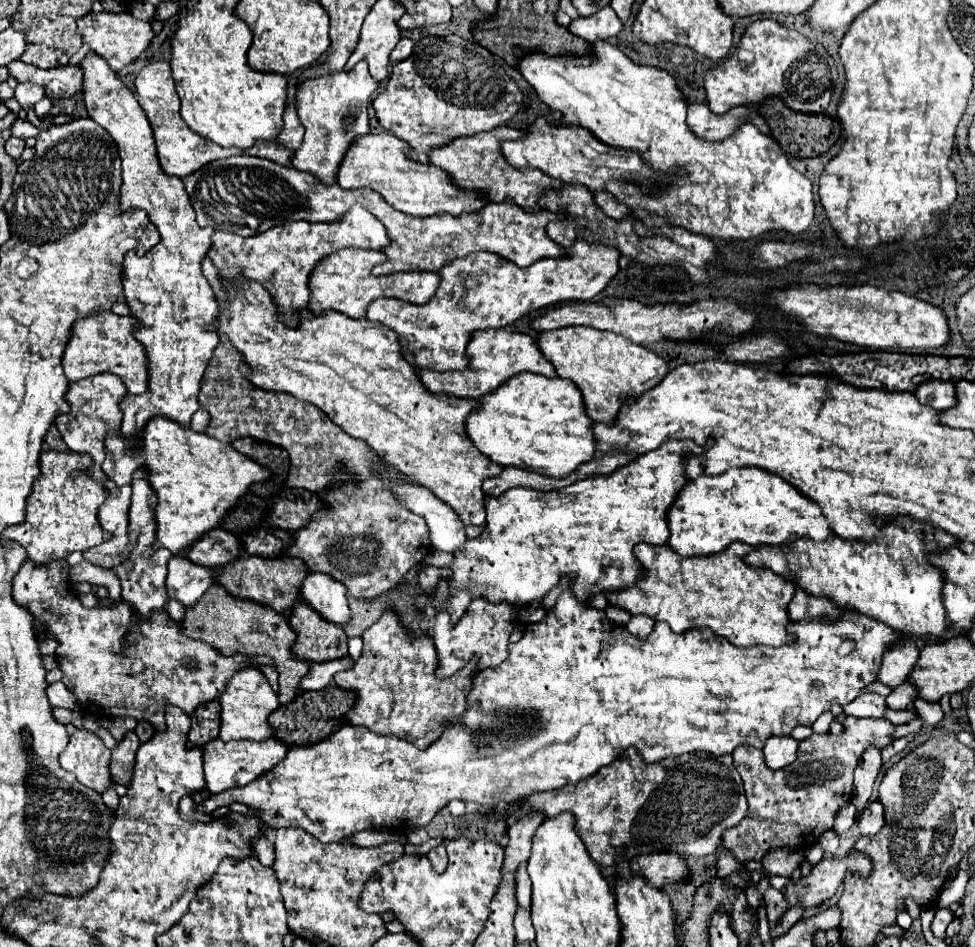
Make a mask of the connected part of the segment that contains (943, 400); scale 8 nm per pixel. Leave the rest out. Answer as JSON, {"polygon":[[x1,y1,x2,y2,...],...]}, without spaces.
{"polygon":[[924,382,920,384,920,388,916,390,916,398,922,404,928,404,940,412,948,410,950,406,956,404,956,394,954,394,954,384,952,382]]}

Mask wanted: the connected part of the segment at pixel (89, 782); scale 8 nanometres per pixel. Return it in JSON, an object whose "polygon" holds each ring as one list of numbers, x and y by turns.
{"polygon":[[76,730,66,750,60,754,60,764,72,772,84,786,102,792,112,784,108,768,110,752,92,730]]}

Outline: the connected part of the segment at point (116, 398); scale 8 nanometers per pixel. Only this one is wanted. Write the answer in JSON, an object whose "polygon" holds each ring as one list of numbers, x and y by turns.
{"polygon":[[98,374,92,378,84,378,80,382,74,382,68,390,70,412,60,414,56,418,56,426,58,426,64,442,68,444,68,448,72,452,92,456,92,460,94,460,92,476,94,476,94,480,100,480,102,484,108,480,108,476,104,476,104,470,102,470,102,462,106,456,104,440,108,434,114,434,120,430,122,410,118,404,126,394,128,394,128,390,124,388,124,382,114,374]]}

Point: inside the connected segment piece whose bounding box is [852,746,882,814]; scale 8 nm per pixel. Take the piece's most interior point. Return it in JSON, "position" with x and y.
{"position":[871,762]}

